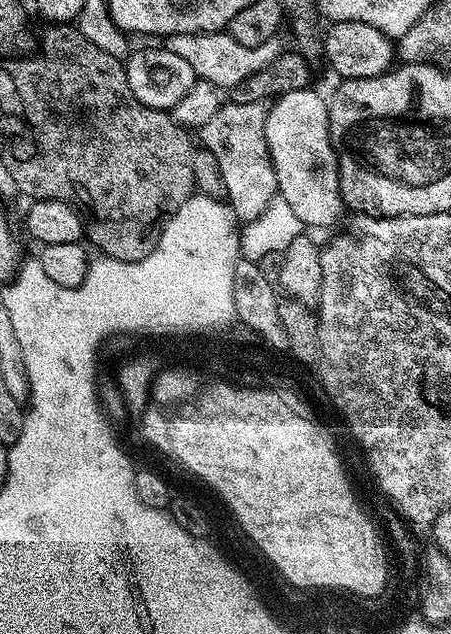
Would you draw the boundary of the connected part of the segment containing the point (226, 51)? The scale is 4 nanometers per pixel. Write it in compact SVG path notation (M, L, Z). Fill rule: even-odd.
M227 32L215 34L171 34L167 37L166 48L174 52L174 56L182 56L190 68L194 68L199 80L210 80L210 84L218 84L225 92L242 84L246 76L254 76L254 72L262 72L282 53L279 37L266 40L266 44L258 44L258 48L246 48L246 44L238 44Z

